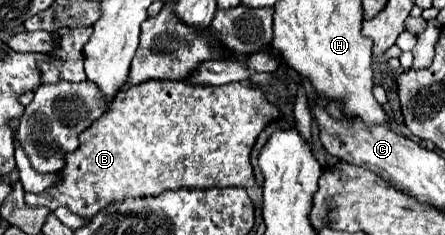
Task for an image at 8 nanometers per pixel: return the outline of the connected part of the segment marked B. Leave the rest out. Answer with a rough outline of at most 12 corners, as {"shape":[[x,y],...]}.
{"shape":[[146,81],[80,133],[56,185],[128,197],[248,189],[280,111],[246,83]]}

